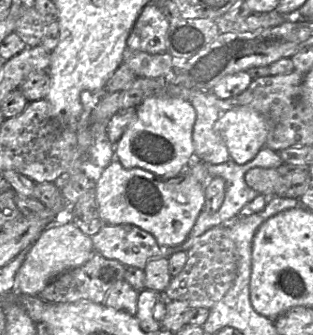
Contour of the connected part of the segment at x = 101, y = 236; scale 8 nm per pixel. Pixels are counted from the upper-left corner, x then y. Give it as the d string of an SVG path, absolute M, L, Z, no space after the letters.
M131 224L104 225L91 239L95 253L117 260L126 267L144 269L150 260L166 257L152 234Z

